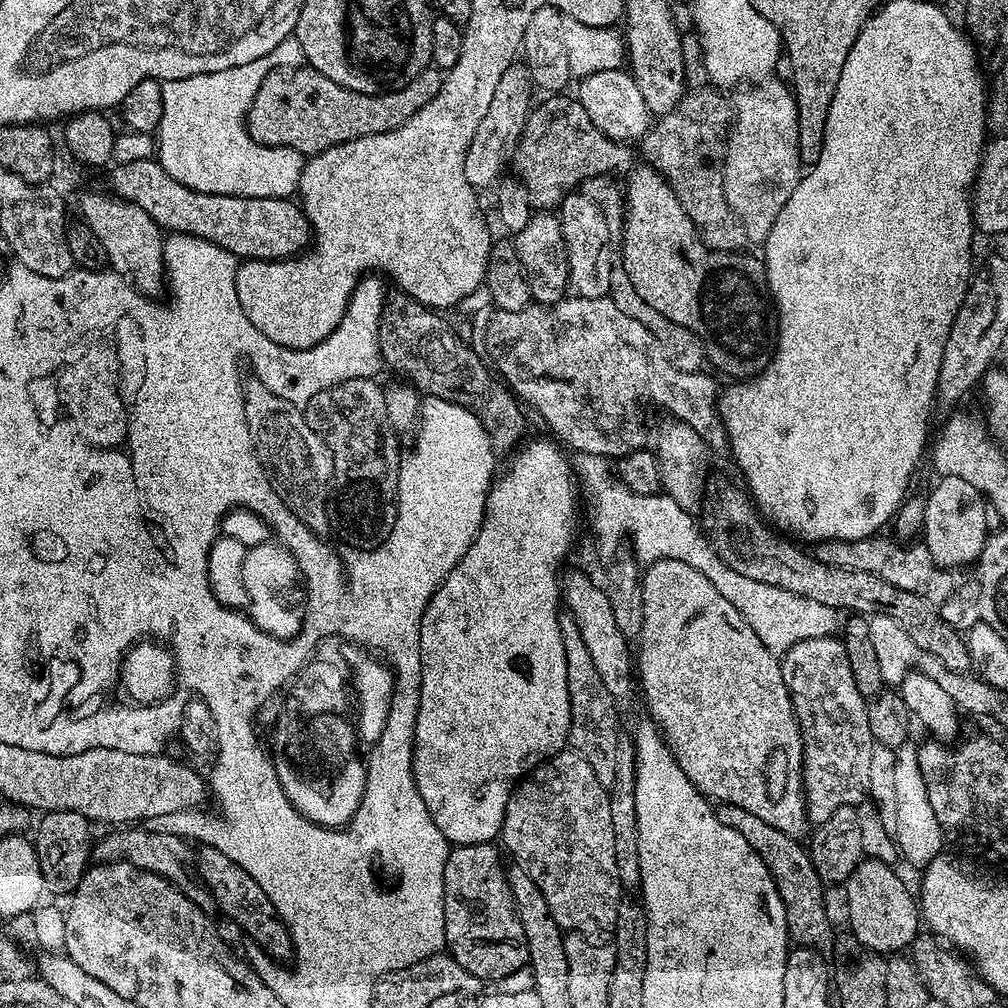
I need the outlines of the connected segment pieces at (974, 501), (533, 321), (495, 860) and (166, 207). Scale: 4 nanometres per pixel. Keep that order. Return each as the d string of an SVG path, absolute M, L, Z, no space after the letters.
M940 476L924 502L922 543L941 568L963 569L975 563L988 541L990 508L986 497L957 476Z
M572 294L547 306L533 302L527 308L513 312L496 310L488 318L488 325L484 328L483 351L486 356L488 351L487 359L491 367L529 409L536 408L537 414L548 423L549 430L553 432L551 435L561 445L569 444L572 452L619 458L641 451L645 444L640 399L653 400L658 407L668 411L665 413L686 422L709 445L725 443L724 425L720 423L718 387L707 376L707 371L677 370L666 358L658 338L654 338L642 322L634 322L630 314L622 314L622 310L618 310L608 296L586 298Z
M495 843L462 844L453 847L444 867L444 917L446 918L447 951L470 974L482 982L504 980L512 976L528 963L528 943L522 934L522 922L512 901L512 891L508 885L505 865L500 865L501 849Z
M153 158L116 164L108 176L111 195L146 210L152 221L168 234L197 236L222 246L231 256L245 260L291 260L311 245L312 227L295 199L254 198L230 194L206 194L182 186Z

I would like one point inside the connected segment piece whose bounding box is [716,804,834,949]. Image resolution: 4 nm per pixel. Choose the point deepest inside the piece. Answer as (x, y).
(802, 892)

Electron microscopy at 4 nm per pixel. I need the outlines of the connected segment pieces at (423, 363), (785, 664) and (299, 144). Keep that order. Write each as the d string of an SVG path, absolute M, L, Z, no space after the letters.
M389 291L384 309L380 311L380 359L400 375L397 377L403 378L425 397L436 396L437 401L448 400L451 404L471 408L480 417L493 449L503 454L515 440L525 439L525 409L521 401L493 375L481 353L463 344L440 316L443 315L439 311L427 308L404 292Z
M835 635L800 640L780 660L804 738L804 807L809 825L826 822L838 806L865 803L872 784L872 748L866 697L855 685L843 639Z
M301 66L291 70L272 72L258 86L258 94L254 94L254 102L248 111L248 133L254 142L265 144L271 148L289 148L307 158L316 156L322 150L330 150L330 146L338 146L342 142L350 142L354 138L366 138L366 134L386 134L386 130L394 130L406 122L406 118L414 118L422 106L426 106L444 84L441 69L429 66L414 78L414 82L406 82L402 90L383 92L382 94L358 94L358 90L346 90L338 86L338 82L330 82L326 74L318 70Z

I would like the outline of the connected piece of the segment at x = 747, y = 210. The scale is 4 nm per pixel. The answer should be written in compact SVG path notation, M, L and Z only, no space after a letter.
M776 79L753 83L734 100L734 119L724 153L726 202L738 222L742 222L742 230L746 230L752 246L763 245L770 226L774 226L782 206L786 206L786 198L794 194L794 186L798 186L802 175L796 97L785 81L783 84Z

